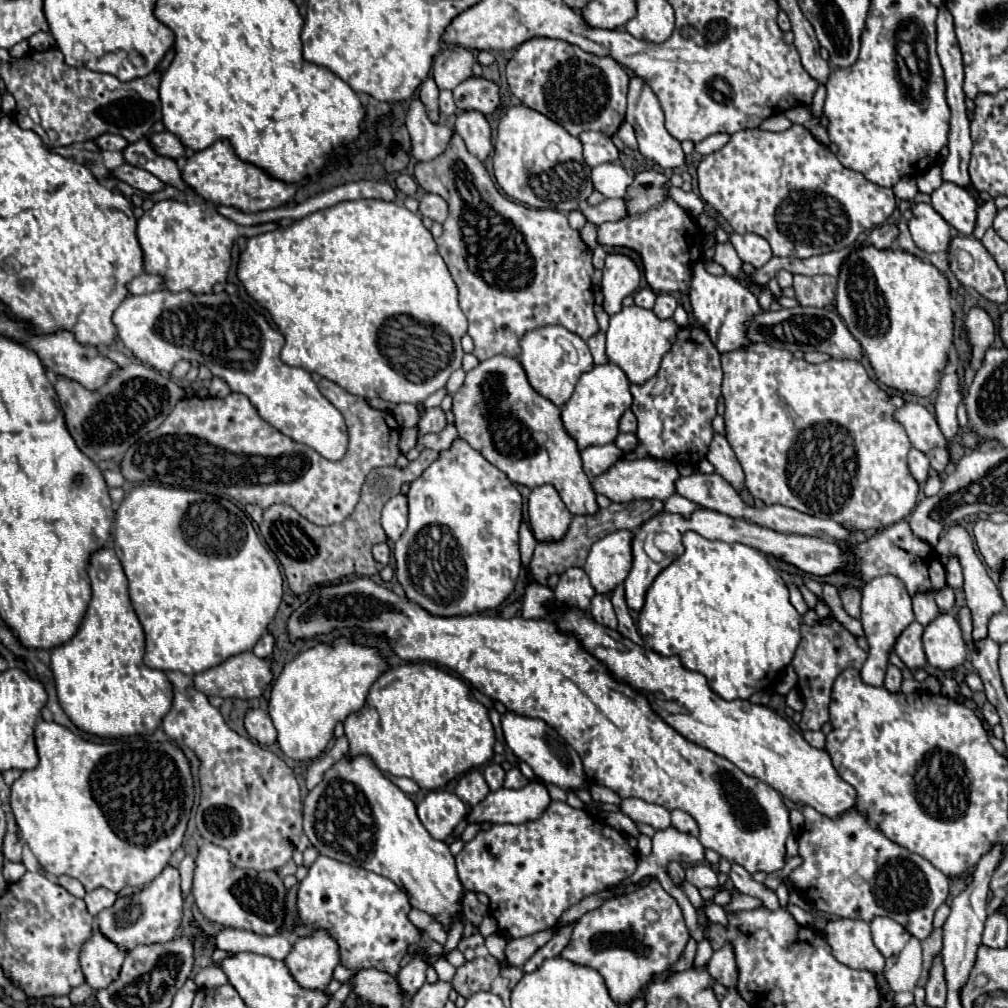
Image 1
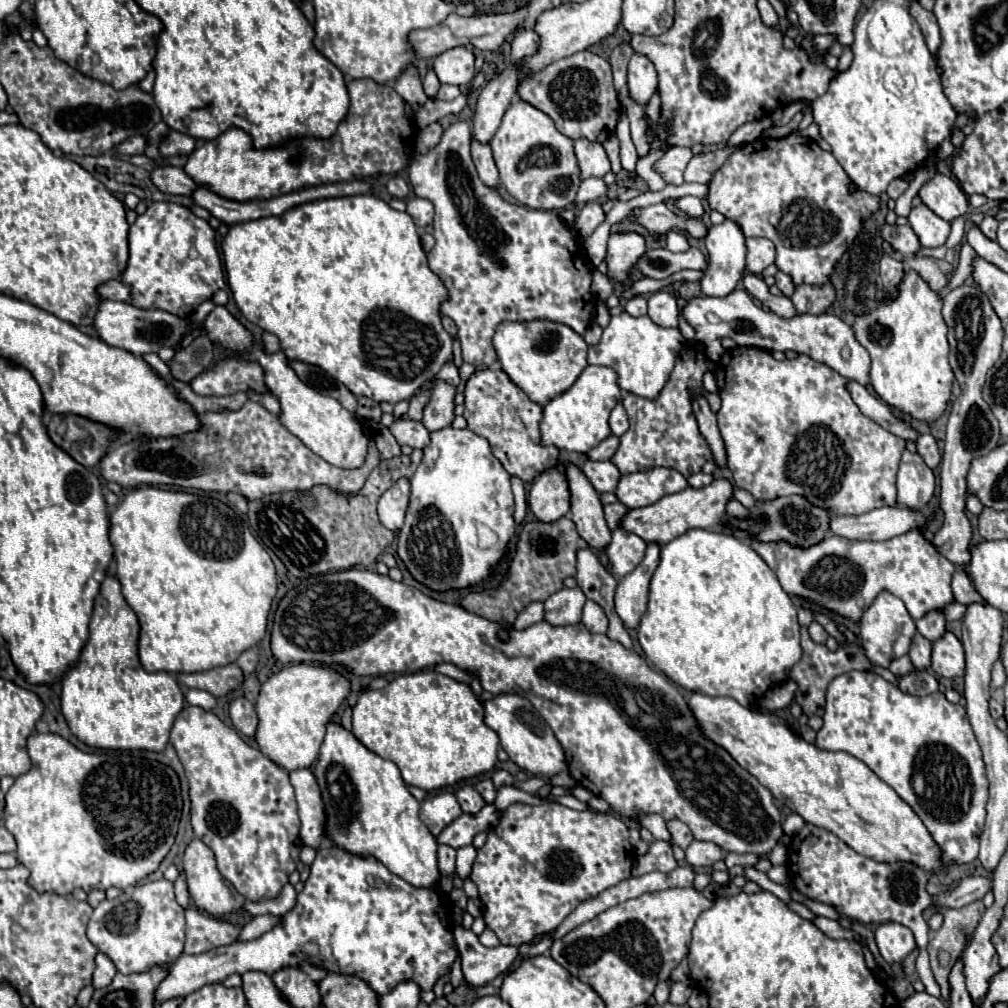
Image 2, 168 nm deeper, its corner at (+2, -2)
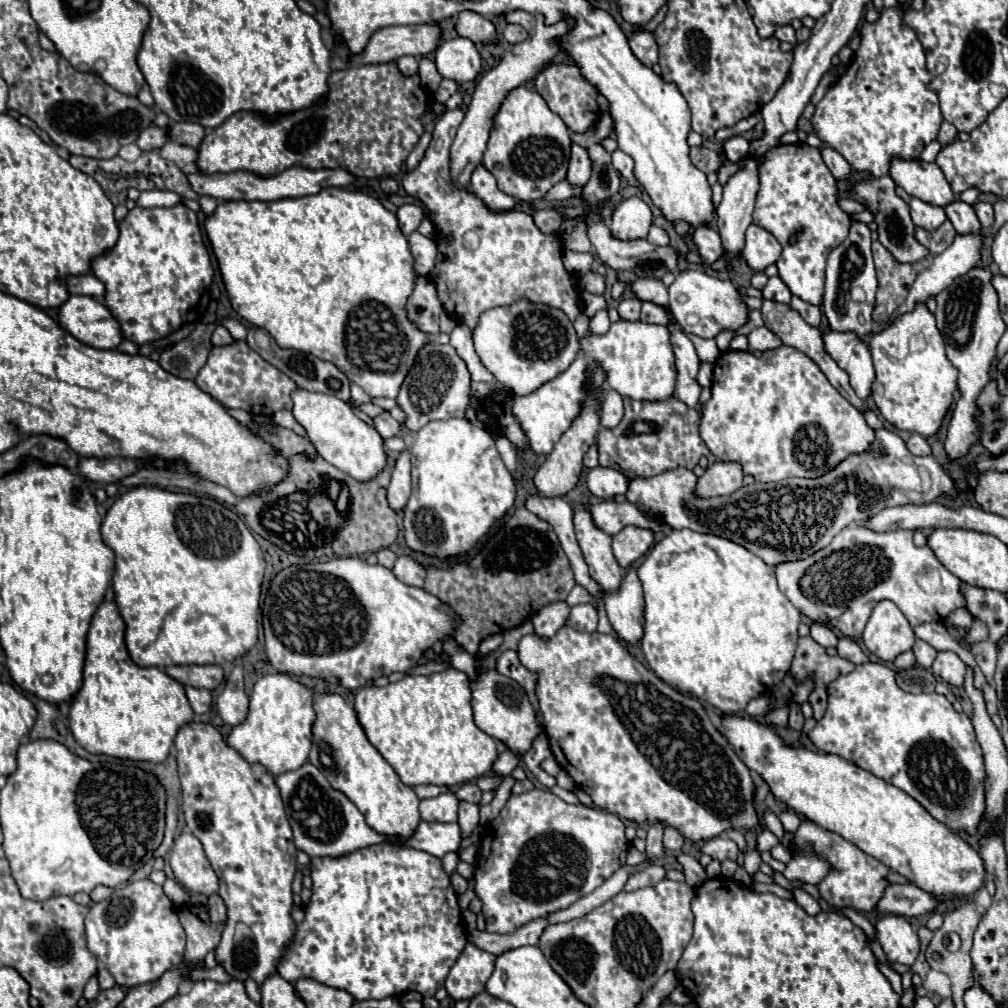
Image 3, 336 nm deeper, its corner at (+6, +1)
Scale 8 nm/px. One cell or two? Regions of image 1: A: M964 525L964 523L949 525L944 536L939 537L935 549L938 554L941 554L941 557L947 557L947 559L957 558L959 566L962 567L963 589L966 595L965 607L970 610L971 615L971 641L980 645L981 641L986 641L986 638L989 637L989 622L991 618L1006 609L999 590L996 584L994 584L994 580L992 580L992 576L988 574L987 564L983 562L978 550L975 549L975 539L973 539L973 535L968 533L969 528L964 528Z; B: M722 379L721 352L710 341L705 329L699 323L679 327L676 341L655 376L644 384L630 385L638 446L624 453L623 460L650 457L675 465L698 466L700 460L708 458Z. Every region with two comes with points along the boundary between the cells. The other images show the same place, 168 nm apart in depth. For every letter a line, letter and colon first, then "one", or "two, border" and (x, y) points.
A: one
B: one

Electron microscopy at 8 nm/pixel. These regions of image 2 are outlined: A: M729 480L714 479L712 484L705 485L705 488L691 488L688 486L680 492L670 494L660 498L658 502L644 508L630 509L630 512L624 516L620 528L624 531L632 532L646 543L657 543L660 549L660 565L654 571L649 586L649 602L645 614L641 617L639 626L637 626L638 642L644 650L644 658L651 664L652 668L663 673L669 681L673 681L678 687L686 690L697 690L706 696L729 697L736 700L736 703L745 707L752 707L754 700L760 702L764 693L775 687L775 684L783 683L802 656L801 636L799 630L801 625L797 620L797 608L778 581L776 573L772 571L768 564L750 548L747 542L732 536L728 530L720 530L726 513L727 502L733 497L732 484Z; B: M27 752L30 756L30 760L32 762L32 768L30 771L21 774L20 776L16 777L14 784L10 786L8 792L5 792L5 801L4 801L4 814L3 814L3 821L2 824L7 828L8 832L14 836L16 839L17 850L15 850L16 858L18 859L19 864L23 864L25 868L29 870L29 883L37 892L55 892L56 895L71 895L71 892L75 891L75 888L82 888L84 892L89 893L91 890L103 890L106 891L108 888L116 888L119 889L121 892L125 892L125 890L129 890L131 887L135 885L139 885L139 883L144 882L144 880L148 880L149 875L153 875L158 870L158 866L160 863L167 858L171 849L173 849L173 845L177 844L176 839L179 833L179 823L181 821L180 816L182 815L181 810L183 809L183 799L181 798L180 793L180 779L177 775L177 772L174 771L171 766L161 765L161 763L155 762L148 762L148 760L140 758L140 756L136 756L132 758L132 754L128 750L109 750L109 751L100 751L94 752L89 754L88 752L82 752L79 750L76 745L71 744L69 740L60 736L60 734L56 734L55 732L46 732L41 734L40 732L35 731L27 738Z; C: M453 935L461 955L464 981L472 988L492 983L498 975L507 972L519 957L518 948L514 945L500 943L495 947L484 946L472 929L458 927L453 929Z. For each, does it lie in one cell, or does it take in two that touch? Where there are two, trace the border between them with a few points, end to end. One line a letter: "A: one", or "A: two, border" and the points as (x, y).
A: two, border (719, 530), (688, 529), (661, 546)
B: one
C: one

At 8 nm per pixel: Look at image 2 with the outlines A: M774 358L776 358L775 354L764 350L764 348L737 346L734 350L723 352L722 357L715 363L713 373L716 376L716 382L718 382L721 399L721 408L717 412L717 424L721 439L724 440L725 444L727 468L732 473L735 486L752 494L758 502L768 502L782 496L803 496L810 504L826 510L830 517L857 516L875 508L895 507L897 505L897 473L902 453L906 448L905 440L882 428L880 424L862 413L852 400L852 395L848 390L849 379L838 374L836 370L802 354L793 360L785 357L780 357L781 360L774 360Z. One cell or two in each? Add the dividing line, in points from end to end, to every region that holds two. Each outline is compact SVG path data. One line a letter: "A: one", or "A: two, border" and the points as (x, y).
A: one

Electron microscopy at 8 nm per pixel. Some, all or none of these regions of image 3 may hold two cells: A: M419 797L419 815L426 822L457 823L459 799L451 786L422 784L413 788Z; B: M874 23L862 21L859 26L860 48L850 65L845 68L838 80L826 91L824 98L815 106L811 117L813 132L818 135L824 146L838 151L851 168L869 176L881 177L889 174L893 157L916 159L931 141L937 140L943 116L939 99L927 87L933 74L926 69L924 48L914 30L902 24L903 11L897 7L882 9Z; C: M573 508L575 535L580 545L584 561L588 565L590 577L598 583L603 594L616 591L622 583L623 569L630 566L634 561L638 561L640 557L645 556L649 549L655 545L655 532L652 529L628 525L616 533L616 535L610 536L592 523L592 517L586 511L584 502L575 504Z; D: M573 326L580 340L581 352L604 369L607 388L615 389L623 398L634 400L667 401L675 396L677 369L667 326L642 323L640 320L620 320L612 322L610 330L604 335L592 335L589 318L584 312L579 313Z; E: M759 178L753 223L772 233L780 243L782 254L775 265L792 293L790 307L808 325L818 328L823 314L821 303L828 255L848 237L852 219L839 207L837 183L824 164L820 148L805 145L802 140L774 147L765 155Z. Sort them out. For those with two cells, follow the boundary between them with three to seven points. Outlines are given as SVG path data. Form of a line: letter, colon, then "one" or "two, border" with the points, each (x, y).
A: two, border (452, 790), (436, 796), (421, 800)
B: one
C: two, border (612, 536), (610, 546), (613, 556), (623, 568)
D: one
E: two, border (792, 296), (795, 295), (811, 304), (820, 306)

